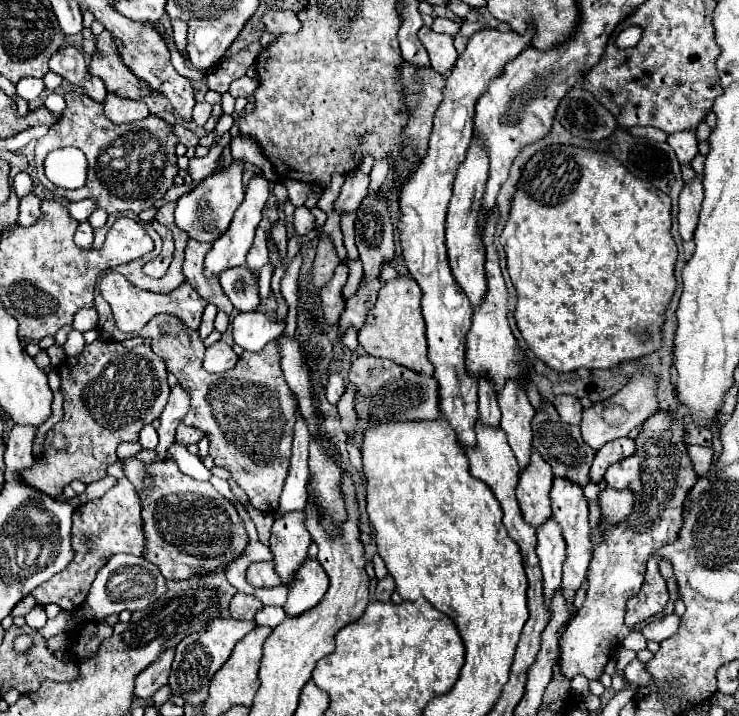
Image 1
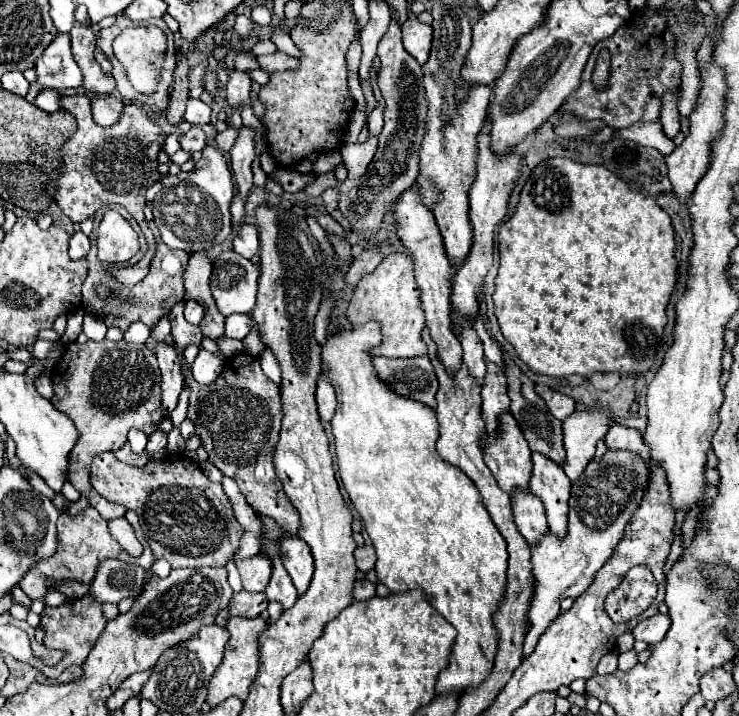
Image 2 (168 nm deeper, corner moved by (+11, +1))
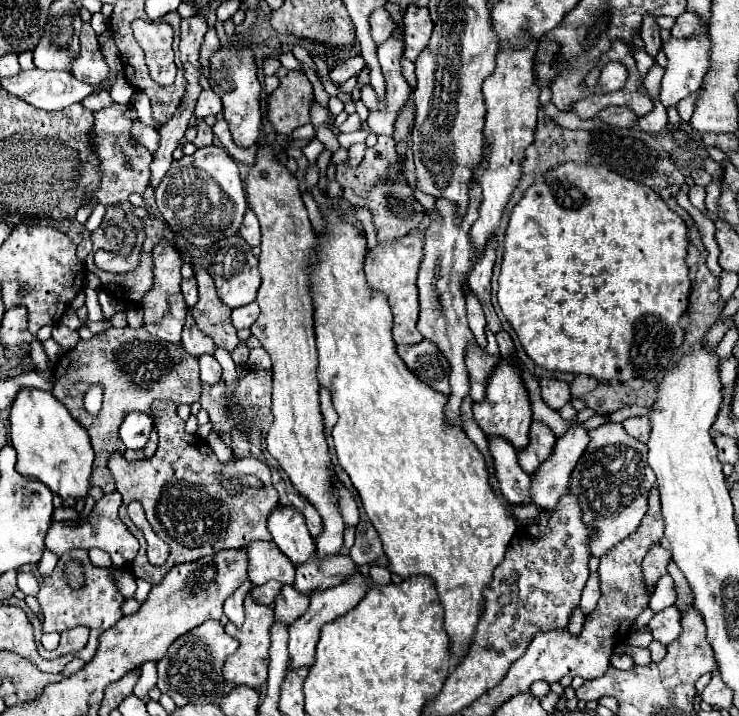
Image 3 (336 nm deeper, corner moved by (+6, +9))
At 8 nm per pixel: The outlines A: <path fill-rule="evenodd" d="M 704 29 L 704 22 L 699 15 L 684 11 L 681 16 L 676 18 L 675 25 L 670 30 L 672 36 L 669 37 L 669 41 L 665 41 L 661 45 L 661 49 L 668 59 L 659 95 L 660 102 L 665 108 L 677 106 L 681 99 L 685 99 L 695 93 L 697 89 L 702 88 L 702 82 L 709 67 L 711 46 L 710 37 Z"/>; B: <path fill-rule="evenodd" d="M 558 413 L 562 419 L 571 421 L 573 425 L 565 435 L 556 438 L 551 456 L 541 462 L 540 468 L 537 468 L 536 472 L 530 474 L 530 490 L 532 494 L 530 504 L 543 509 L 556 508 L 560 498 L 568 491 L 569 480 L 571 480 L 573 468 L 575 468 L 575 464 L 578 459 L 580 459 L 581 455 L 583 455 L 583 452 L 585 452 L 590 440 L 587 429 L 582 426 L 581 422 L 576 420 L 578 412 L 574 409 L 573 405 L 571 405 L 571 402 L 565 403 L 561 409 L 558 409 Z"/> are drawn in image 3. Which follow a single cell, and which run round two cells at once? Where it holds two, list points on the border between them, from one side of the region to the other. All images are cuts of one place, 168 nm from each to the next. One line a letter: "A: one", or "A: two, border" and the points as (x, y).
A: two, border (703, 31), (685, 37), (672, 36)
B: one

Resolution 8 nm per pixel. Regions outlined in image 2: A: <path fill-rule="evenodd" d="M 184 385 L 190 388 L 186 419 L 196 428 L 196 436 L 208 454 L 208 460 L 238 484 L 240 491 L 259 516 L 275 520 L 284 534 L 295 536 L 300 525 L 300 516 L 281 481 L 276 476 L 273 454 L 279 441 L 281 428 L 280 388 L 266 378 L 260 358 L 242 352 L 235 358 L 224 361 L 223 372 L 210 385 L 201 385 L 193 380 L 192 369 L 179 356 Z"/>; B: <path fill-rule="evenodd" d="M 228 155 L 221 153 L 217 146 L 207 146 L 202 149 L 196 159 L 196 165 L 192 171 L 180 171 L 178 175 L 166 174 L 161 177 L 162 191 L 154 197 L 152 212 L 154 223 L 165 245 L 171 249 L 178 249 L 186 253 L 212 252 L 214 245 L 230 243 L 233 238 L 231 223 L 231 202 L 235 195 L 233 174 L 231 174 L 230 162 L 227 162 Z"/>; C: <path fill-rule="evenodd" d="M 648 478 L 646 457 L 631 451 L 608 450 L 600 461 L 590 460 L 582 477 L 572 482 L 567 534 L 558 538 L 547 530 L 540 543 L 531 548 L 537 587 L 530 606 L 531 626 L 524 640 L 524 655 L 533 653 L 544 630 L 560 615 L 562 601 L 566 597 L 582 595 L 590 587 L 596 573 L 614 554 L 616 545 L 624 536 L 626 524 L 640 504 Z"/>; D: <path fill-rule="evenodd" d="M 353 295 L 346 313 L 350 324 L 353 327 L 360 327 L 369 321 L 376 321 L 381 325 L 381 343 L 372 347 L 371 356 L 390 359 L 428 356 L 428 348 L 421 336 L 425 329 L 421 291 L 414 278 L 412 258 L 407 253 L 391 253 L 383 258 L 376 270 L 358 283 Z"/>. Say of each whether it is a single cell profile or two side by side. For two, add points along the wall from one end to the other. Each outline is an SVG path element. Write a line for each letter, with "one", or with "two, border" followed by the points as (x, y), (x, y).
A: one
B: one
C: one
D: one

